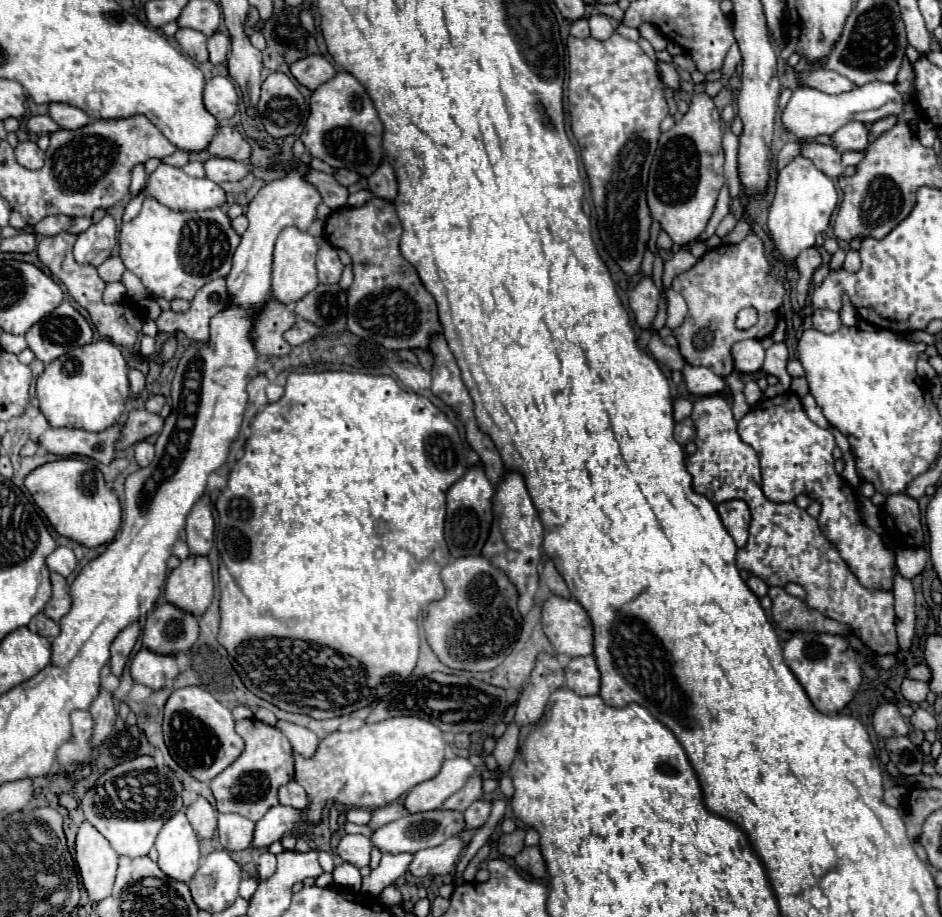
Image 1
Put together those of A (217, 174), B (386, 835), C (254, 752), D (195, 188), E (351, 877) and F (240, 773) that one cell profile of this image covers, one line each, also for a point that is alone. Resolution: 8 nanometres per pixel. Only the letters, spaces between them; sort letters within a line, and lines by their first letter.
A
B
C F
D
E

